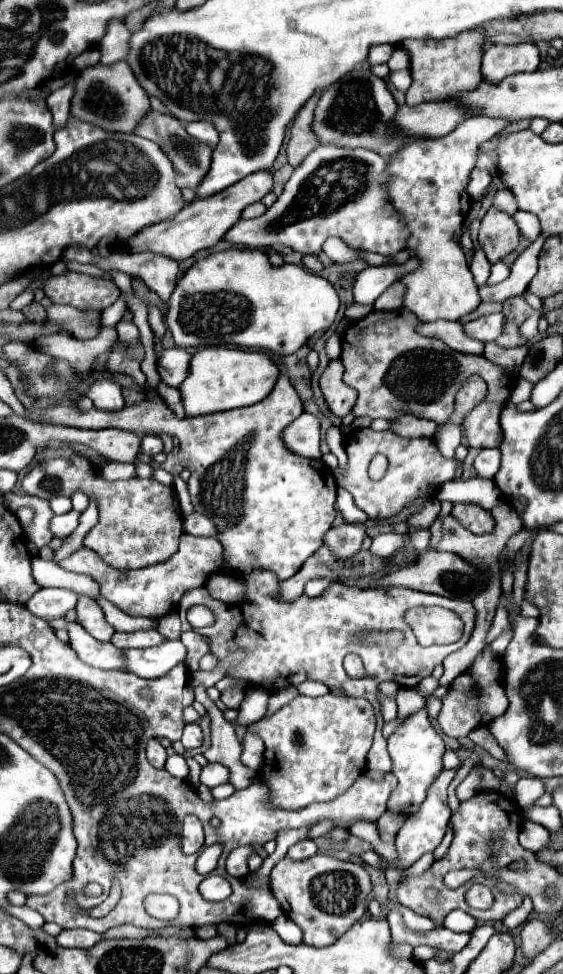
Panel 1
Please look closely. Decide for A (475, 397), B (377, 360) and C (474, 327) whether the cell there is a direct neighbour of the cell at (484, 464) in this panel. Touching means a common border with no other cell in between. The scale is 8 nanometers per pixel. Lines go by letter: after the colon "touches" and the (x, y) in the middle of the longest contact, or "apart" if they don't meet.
A: apart
B: touches (489, 447)
C: apart

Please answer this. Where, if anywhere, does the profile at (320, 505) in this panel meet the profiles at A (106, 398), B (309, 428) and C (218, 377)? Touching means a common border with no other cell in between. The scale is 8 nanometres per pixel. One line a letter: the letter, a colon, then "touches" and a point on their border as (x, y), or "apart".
A: touches (108, 410)
B: touches (288, 447)
C: touches (237, 407)

